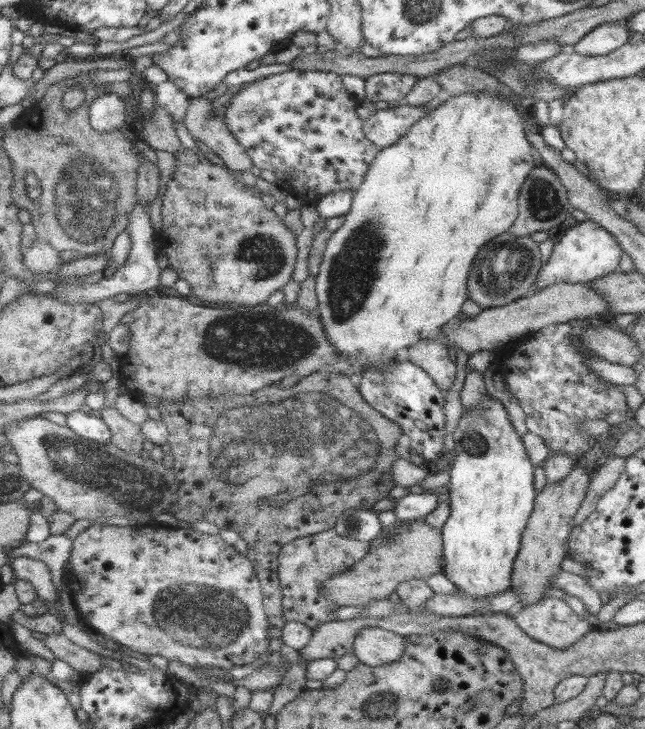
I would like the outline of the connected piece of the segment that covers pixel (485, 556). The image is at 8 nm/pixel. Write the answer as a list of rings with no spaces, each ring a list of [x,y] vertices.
[[[486,392],[477,404],[462,406],[460,419],[452,435],[455,456],[450,469],[450,488],[446,495],[452,511],[442,528],[447,567],[445,576],[458,588],[458,593],[472,598],[489,598],[511,587],[513,560],[536,497],[532,475],[535,467],[530,463],[521,437],[511,426],[503,405]]]

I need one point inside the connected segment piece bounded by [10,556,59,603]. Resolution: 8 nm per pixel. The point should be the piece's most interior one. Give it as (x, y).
(27, 568)

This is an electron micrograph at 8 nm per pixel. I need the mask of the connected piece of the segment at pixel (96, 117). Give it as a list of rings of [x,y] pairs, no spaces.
[[[103,94],[92,102],[90,123],[99,132],[113,132],[125,126],[127,106],[117,94]]]

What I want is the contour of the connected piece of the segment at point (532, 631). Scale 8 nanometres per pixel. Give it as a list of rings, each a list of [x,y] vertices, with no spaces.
[[[543,597],[533,606],[510,613],[515,624],[529,638],[551,648],[565,648],[577,642],[590,628],[559,598]]]

